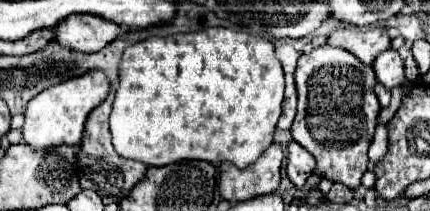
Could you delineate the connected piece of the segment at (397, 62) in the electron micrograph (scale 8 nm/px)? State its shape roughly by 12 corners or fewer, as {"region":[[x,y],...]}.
{"region":[[397,50],[381,52],[373,70],[385,88],[405,82]]}

